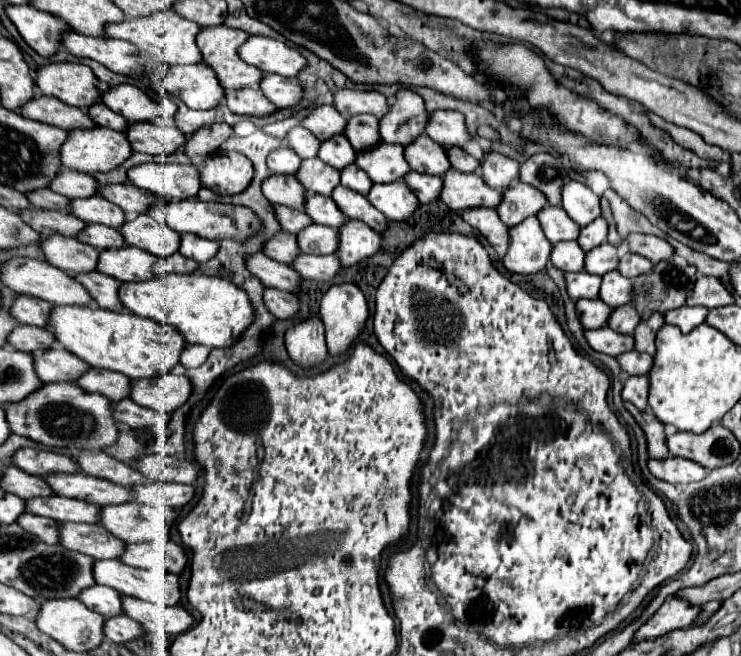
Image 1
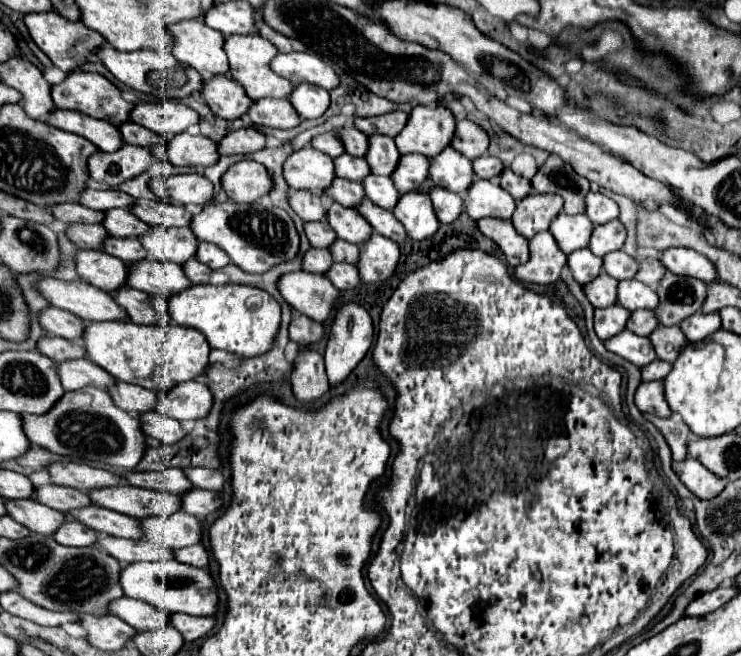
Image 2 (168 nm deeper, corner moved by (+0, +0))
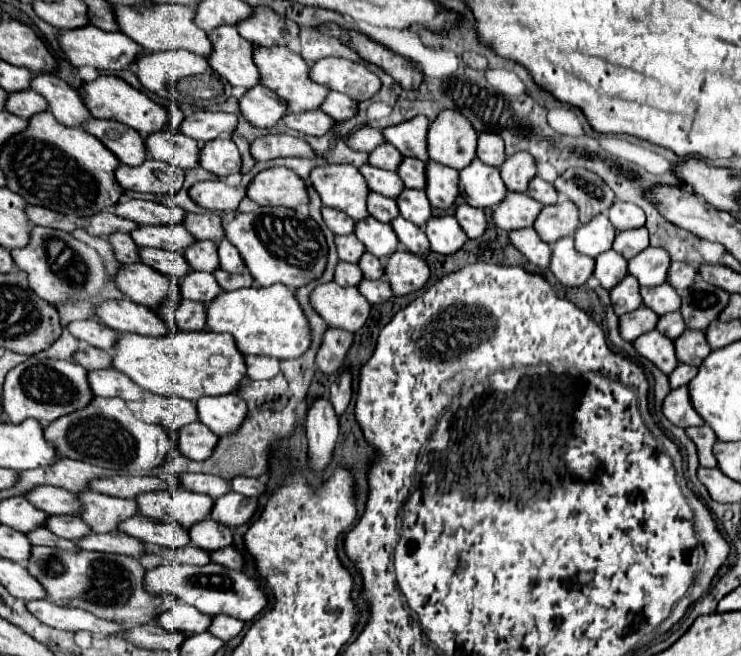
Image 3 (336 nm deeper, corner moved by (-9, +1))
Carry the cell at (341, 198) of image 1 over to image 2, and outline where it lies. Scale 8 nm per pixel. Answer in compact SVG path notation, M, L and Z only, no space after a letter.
M364 199L356 209L362 213L362 217L366 217L366 221L374 227L376 233L380 233L388 239L394 239L396 243L402 243L408 239L404 227L398 223L398 219L392 215L392 211L386 211L368 199Z

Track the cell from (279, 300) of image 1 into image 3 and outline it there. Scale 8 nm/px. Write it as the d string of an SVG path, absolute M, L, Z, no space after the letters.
M327 328L321 340L321 346L315 356L315 364L323 374L339 372L345 366L345 354L353 342L353 334L339 330L339 328Z

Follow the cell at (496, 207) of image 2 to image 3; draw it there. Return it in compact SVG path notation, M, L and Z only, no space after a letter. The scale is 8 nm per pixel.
M509 192L493 208L493 222L505 232L527 228L531 226L533 218L537 218L537 210L541 210L541 204L529 198L525 192Z

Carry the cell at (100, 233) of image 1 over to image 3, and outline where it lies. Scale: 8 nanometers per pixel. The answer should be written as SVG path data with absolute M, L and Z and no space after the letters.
M141 246L139 258L143 264L147 264L153 270L167 274L167 276L181 278L181 274L189 272L189 264L185 262L185 258L177 252L171 252L171 250L157 250L157 248L143 248Z

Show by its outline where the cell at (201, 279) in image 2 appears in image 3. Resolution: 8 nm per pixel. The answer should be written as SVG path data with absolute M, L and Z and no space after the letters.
M217 268L217 272L213 272L213 276L223 290L237 290L237 288L247 288L253 284L249 274L229 274L221 268Z

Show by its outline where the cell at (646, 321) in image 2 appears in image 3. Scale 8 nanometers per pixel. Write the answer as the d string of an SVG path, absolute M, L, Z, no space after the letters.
M669 312L669 314L663 314L659 316L657 320L657 326L655 326L661 334L665 334L667 338L677 338L683 330L685 330L685 324L683 324L683 318L679 312Z

